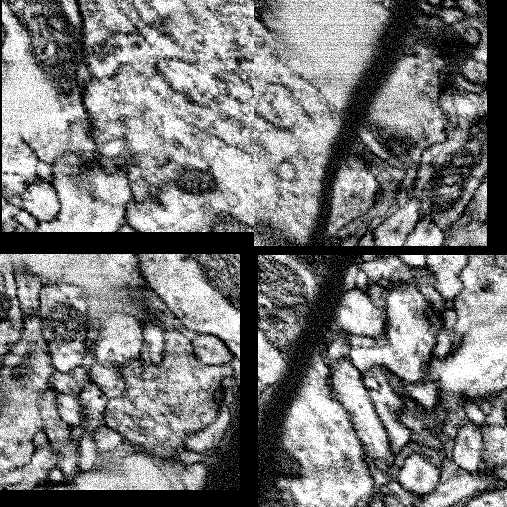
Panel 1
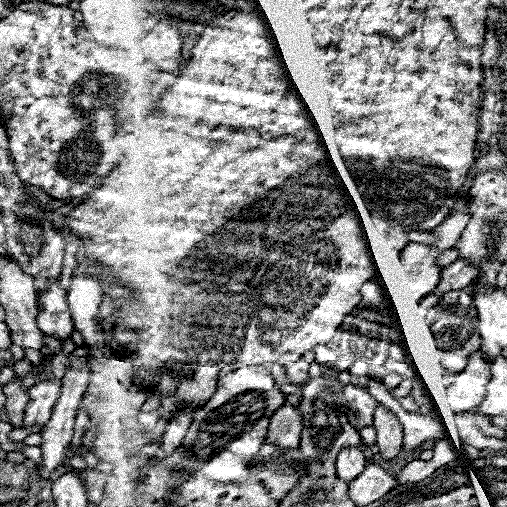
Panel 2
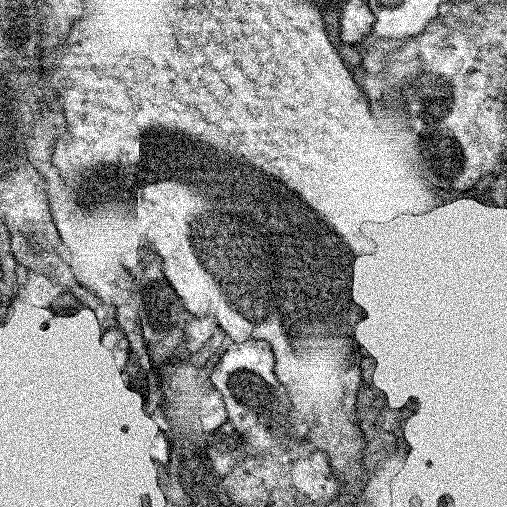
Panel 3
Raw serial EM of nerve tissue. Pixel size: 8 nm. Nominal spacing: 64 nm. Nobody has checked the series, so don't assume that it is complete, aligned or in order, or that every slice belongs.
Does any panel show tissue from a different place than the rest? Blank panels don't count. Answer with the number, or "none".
none

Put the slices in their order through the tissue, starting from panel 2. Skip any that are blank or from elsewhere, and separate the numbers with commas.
2, 3, 1

